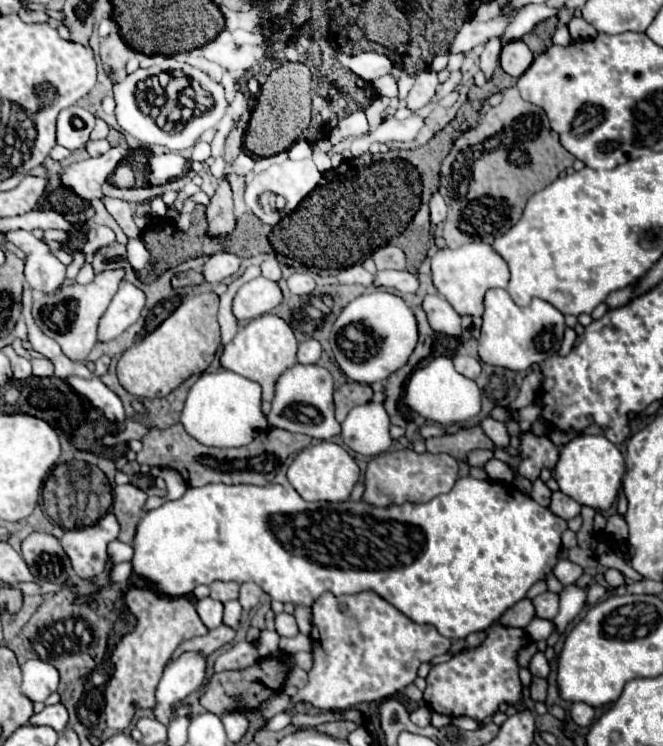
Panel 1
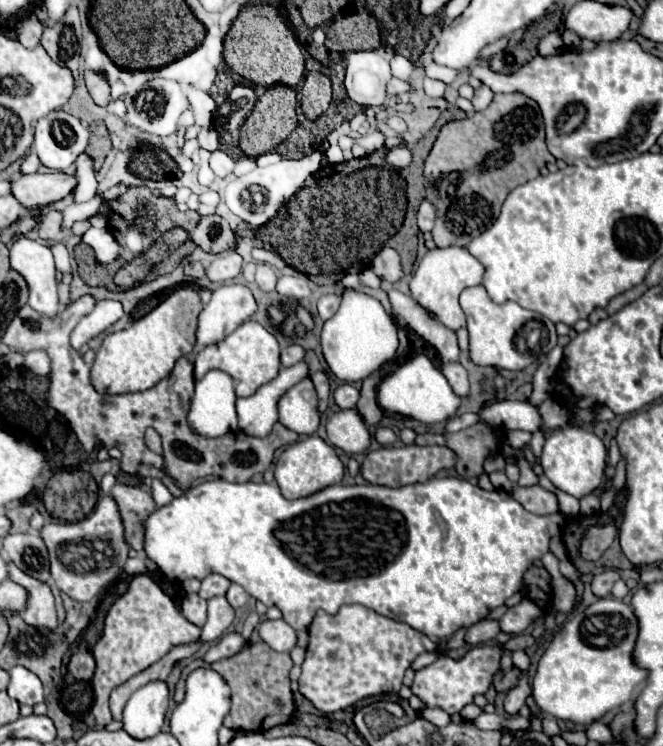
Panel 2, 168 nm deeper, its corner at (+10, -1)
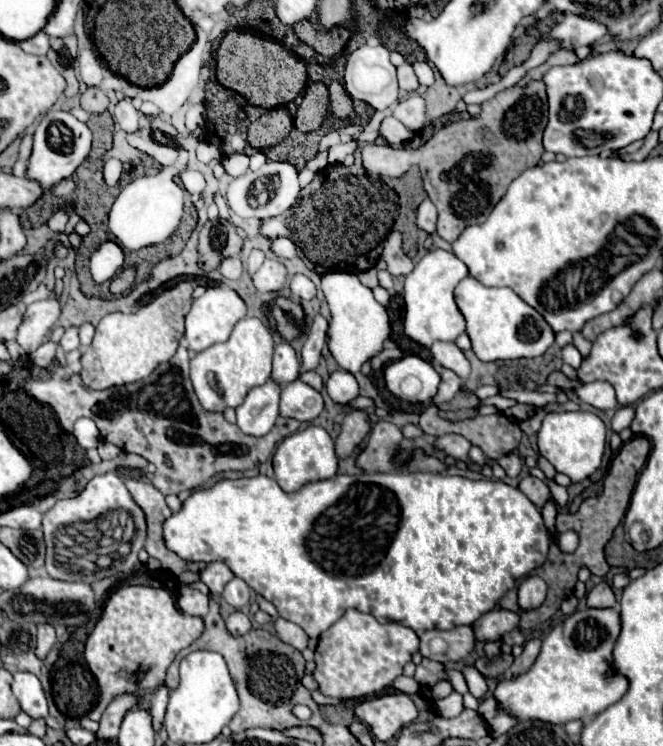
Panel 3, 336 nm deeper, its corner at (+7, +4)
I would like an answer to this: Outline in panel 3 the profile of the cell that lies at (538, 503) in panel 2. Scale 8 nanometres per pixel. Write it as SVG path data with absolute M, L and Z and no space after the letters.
M525 475L519 483L519 489L537 505L537 507L543 507L549 499L549 487L545 485L545 481L533 477L533 475Z

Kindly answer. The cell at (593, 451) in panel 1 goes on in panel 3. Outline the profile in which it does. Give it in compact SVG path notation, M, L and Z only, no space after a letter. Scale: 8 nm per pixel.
M549 411L537 431L537 447L541 457L553 463L559 473L571 477L573 483L581 483L601 465L605 449L605 423L589 411Z

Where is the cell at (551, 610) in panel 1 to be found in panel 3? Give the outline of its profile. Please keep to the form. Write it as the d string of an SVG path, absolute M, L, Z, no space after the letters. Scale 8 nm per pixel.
M493 609L485 615L481 615L471 627L475 633L475 641L487 643L487 641L499 641L503 633L511 631L519 623L519 615L505 611L505 609Z

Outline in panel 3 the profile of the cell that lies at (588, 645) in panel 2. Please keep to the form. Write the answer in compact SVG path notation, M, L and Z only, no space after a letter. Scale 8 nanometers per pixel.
M581 607L543 639L543 647L531 669L517 677L501 677L493 691L497 711L517 719L539 719L563 725L573 719L589 721L619 701L629 683L621 675L609 677L611 651L619 637L621 621L615 609Z

